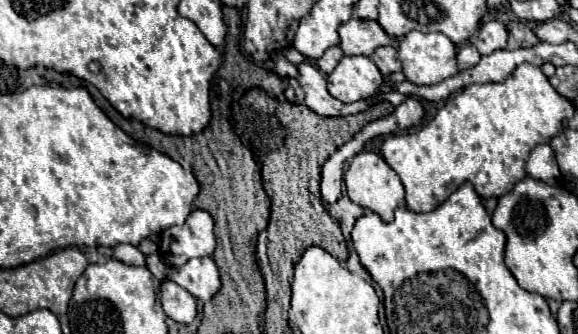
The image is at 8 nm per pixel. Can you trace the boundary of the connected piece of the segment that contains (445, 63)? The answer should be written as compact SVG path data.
M408 32L398 46L398 54L402 60L402 72L406 76L408 82L416 84L416 86L432 86L432 84L440 84L442 80L456 76L458 64L456 64L456 44L452 44L442 32Z

